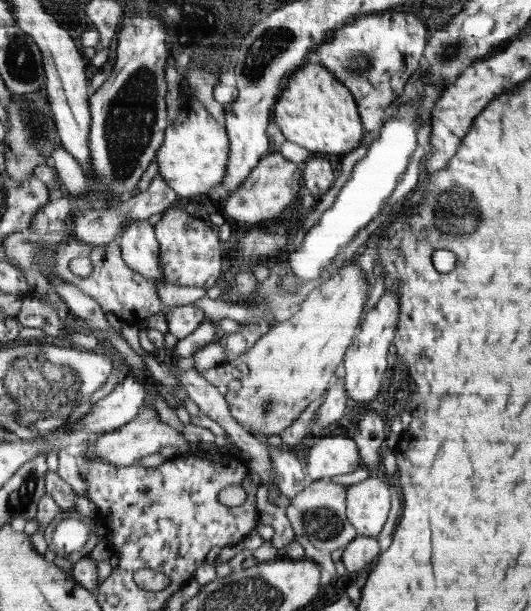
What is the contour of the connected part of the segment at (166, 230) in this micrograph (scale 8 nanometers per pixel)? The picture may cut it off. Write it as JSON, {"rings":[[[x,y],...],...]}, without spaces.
{"rings":[[[176,207],[163,213],[154,225],[156,239],[160,246],[160,267],[166,282],[181,287],[198,287],[206,291],[216,286],[222,273],[220,261],[220,241],[214,229],[206,227],[202,220]]]}

